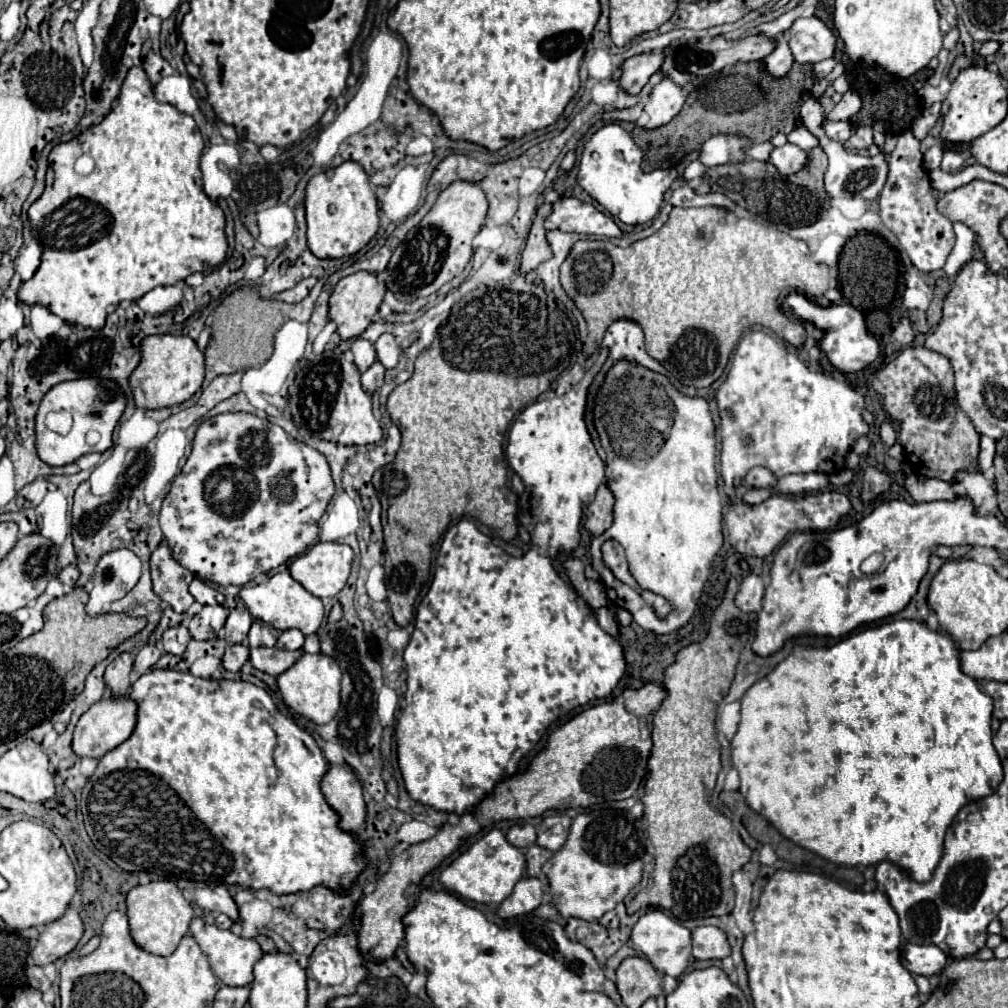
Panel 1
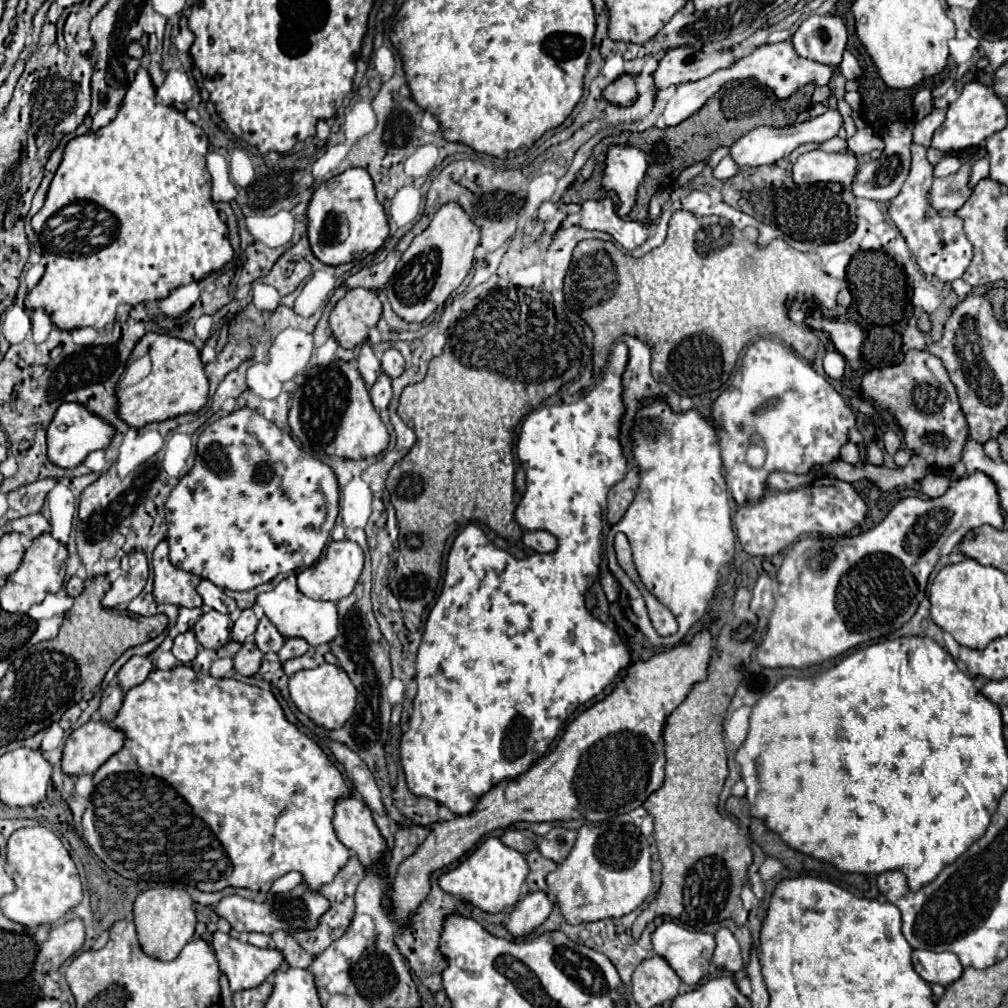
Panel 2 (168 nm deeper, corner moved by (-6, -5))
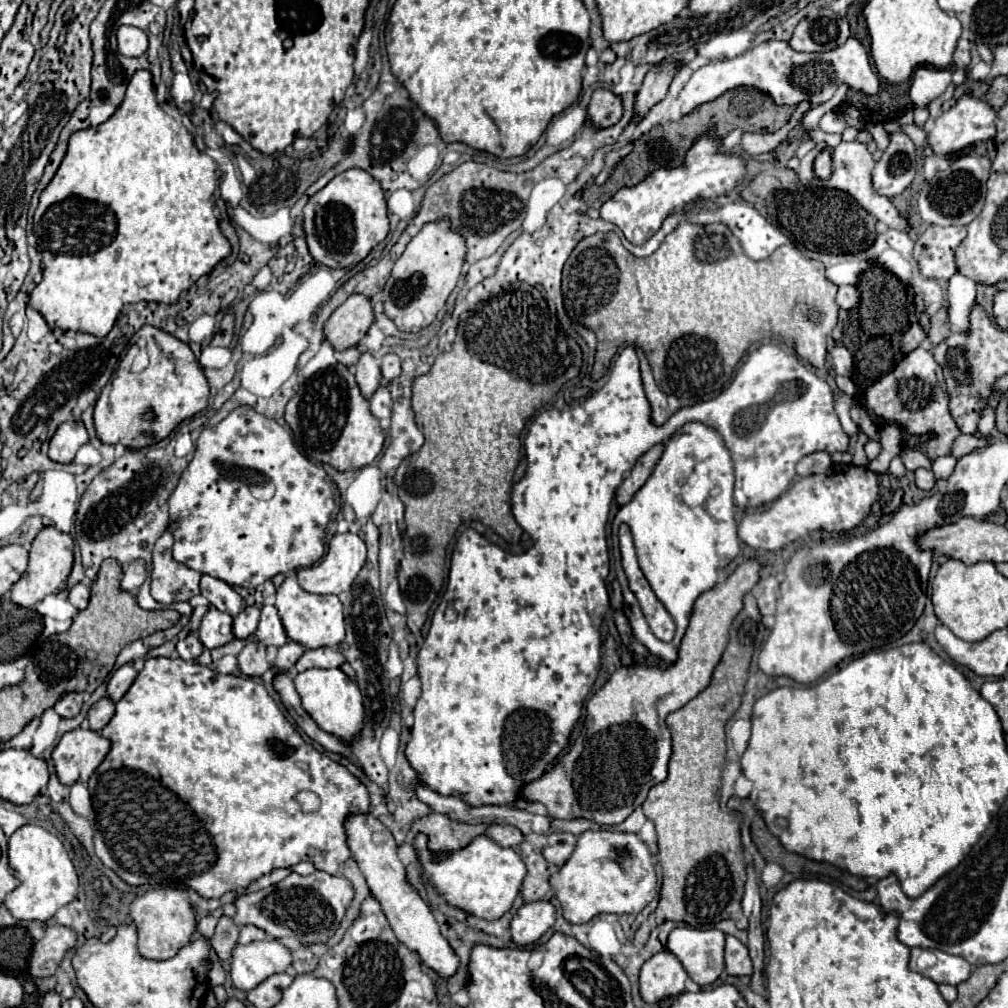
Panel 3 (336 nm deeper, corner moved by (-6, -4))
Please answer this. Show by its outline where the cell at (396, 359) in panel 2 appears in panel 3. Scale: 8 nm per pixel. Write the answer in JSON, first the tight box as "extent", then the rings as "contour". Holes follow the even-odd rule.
{"extent":[381,354,401,380],"contour":[[[385,354],[381,358],[381,372],[385,380],[395,380],[401,374],[401,360],[397,354]]]}

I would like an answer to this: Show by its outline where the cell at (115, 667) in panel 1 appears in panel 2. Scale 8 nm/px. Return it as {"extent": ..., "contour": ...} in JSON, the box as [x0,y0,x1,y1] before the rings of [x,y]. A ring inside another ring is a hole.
{"extent":[99,685,123,721],"contour":[[[109,685],[105,691],[103,691],[103,697],[101,697],[101,707],[99,707],[99,713],[101,713],[101,719],[103,721],[113,721],[121,709],[121,703],[123,703],[123,689],[119,685]]]}

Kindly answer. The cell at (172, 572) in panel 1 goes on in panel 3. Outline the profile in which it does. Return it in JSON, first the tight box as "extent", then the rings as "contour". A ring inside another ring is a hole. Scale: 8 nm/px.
{"extent":[151,530,201,604],"contour":[[[167,530],[155,542],[151,566],[151,596],[161,604],[185,602],[199,594],[201,574],[173,560],[173,534]]]}

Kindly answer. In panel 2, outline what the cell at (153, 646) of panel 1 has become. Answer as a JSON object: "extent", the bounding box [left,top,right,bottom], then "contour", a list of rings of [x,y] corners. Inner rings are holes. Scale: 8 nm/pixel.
{"extent":[119,657,155,691],"contour":[[[131,657],[119,671],[119,685],[129,691],[131,687],[143,683],[147,679],[147,675],[155,669],[153,661],[149,657]]]}

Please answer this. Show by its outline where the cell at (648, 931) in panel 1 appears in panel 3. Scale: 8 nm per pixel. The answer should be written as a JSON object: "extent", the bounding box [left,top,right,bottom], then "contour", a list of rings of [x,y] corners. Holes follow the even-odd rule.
{"extent":[667,928,725,986],"contour":[[[675,928],[669,934],[667,950],[681,960],[691,980],[699,986],[713,984],[725,968],[725,934],[716,928]]]}

